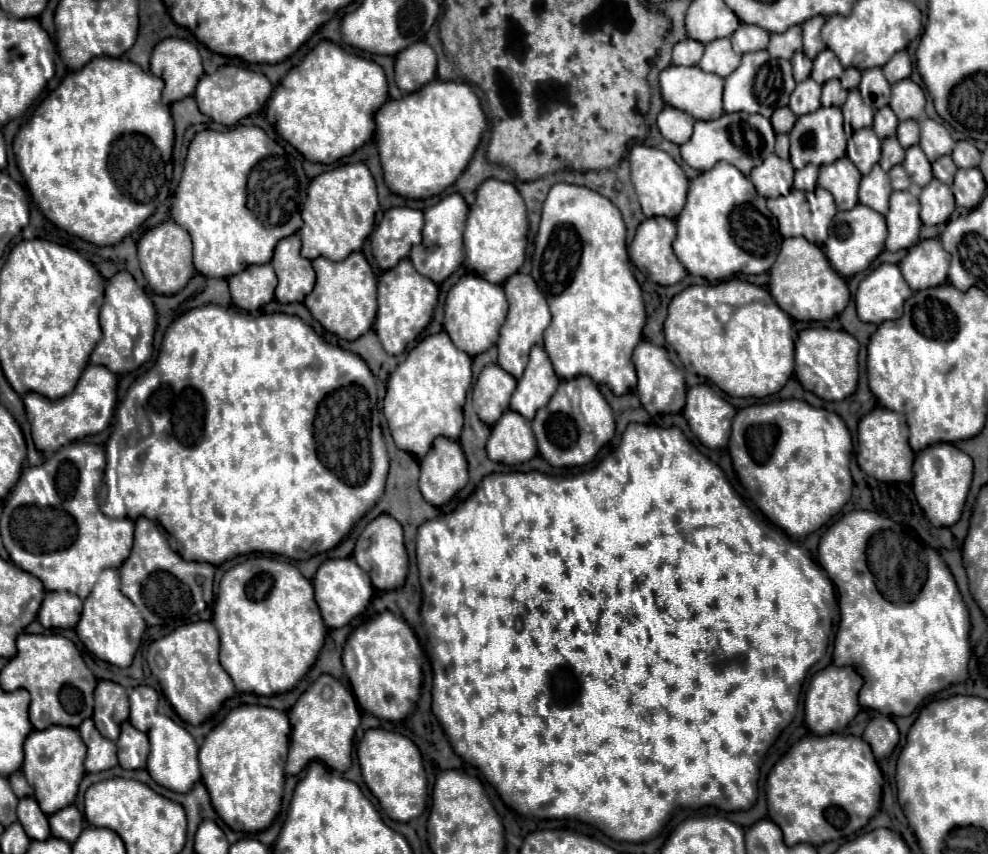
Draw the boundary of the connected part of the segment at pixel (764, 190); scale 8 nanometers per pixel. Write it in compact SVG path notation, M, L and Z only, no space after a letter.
M769 155L757 169L751 171L751 181L763 197L786 196L793 186L793 165L777 155Z

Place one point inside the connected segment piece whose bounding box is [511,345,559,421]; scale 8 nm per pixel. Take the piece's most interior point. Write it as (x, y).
(539, 381)

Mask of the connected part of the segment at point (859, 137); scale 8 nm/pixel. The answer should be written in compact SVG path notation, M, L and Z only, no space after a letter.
M859 129L847 143L847 157L865 175L881 157L881 141L873 129Z

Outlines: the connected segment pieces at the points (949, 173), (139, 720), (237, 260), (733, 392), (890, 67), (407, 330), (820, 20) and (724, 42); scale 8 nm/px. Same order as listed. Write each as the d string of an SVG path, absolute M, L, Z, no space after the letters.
M949 155L939 157L939 159L933 163L933 175L935 175L935 179L939 179L939 181L943 181L943 183L947 183L947 185L953 183L955 171L957 171L957 167L955 167L955 163L953 163L953 159L951 159Z
M139 685L131 691L129 703L131 703L129 723L135 729L147 733L153 725L153 719L157 717L157 691L149 685Z
M239 125L228 128L227 131L205 129L205 131L197 133L193 137L191 145L189 145L189 153L187 153L187 159L185 159L183 175L181 175L179 187L177 187L177 191L172 197L171 217L177 225L187 229L191 239L193 239L193 265L195 265L195 269L201 275L205 275L205 277L223 277L223 279L227 279L233 273L239 273L241 269L245 269L247 265L261 265L261 263L269 263L271 261L277 241L297 233L301 229L301 225L303 225L303 221L301 221L301 201L303 201L303 197L301 197L301 177L295 173L295 169L287 161L285 149L281 145L277 145L273 139L269 139L263 129L259 129L255 125Z
M729 279L717 285L691 285L675 295L665 319L667 343L677 351L681 363L697 375L711 379L731 397L765 397L777 393L793 373L791 317L779 309L767 289L743 279Z
M899 51L893 55L893 59L883 67L883 73L885 73L885 79L893 85L901 79L907 79L911 75L911 61L909 61L909 55L905 51Z
M409 259L399 261L393 269L385 271L379 277L379 291L377 291L377 319L375 319L375 333L389 355L399 355L405 351L407 343L411 343L431 321L433 309L437 305L437 285L427 277L421 277L413 271L413 263Z
M817 15L817 17L811 17L809 21L805 21L801 25L803 27L803 51L811 59L815 59L815 55L825 49L825 43L821 41L823 23L825 23L825 17Z
M721 39L705 45L705 53L699 61L699 67L707 73L727 77L729 73L733 73L733 69L737 69L739 63L741 63L741 55L733 51L731 39Z

